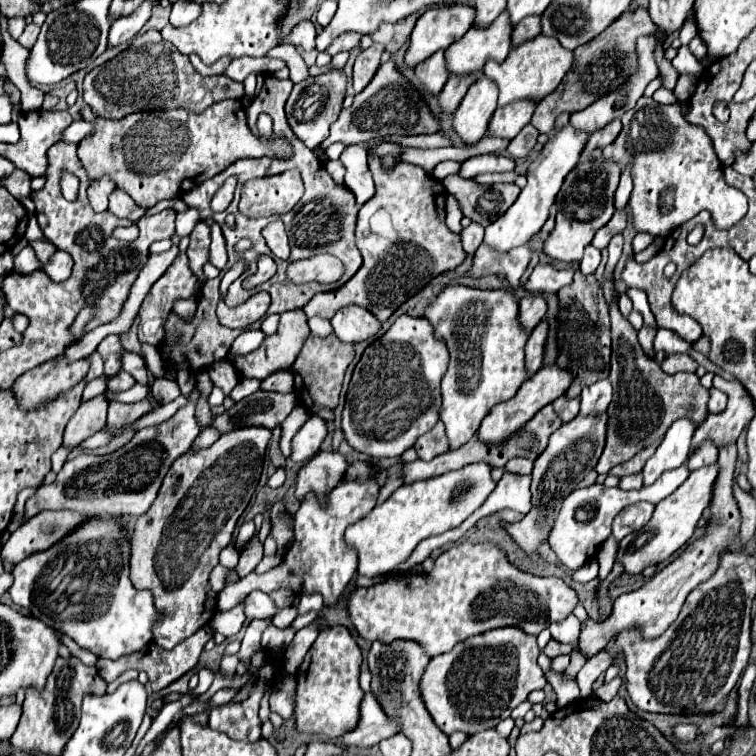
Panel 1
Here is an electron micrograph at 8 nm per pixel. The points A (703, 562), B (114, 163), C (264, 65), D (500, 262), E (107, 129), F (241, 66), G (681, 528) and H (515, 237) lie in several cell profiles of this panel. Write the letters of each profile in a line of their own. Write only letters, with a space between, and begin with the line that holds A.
A
B E
C F
D
G
H

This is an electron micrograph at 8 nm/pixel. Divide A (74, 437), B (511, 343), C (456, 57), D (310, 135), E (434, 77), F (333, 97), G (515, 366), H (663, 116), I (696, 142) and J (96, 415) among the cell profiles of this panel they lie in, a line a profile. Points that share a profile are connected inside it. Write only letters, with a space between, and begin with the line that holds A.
A J
B G
C
D F
E
H I

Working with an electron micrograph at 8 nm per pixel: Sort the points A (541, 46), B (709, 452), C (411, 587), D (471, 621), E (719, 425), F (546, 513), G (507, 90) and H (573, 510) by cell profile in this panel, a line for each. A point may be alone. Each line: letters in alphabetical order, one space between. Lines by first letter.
A G
B
C D
E
F
H

